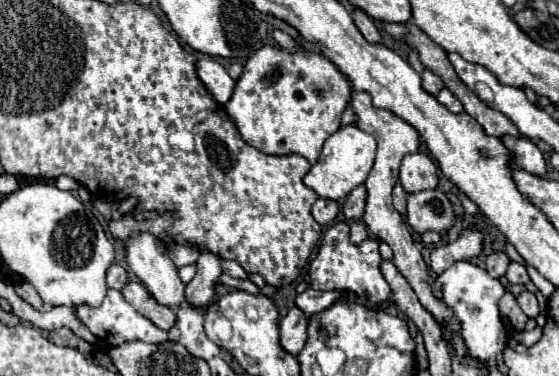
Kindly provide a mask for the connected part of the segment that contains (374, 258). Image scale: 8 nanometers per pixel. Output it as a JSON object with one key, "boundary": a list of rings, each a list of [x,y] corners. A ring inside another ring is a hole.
{"boundary":[[[337,222],[325,232],[319,252],[309,264],[311,288],[313,290],[351,290],[351,292],[359,294],[361,298],[369,298],[371,302],[385,306],[391,296],[391,288],[387,286],[387,282],[379,270],[379,264],[381,264],[379,244],[371,238],[367,238],[359,246],[351,244],[349,226],[345,222]]]}

